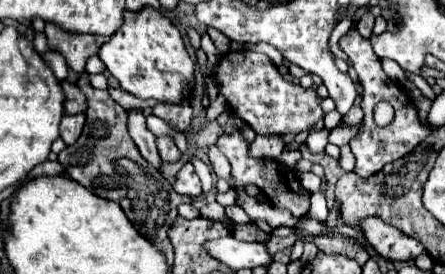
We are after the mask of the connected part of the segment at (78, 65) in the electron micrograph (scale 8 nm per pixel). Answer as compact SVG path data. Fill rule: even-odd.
M45 23L45 35L51 47L55 47L65 59L71 71L85 71L85 63L91 55L97 55L99 47L109 39L101 35L69 35L55 27L55 23Z

